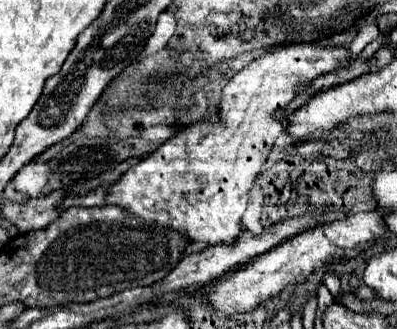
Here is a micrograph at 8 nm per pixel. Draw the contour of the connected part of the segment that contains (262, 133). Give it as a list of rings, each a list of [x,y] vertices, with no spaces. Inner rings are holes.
[[[301,41],[261,55],[239,73],[235,73],[223,87],[219,115],[213,123],[195,123],[185,127],[173,139],[165,141],[155,153],[131,165],[127,173],[105,191],[105,205],[117,205],[131,217],[139,217],[145,223],[157,223],[177,231],[191,243],[203,243],[205,247],[219,243],[233,245],[241,233],[241,215],[247,209],[249,193],[257,173],[261,173],[271,145],[283,131],[279,111],[295,97],[295,85],[333,71],[337,63],[345,59],[345,53],[347,49],[343,47],[327,47],[315,45],[315,41]]]

